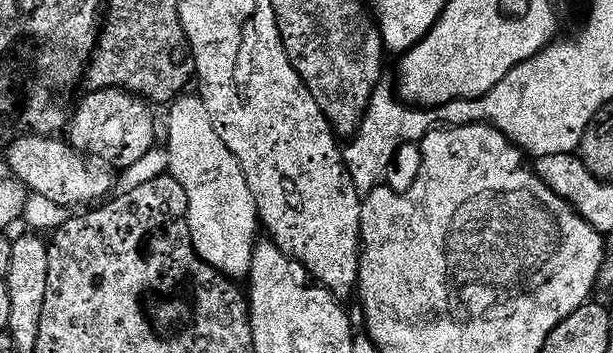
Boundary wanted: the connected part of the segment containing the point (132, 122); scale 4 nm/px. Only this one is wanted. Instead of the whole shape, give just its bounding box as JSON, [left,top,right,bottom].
[68,88,155,169]

